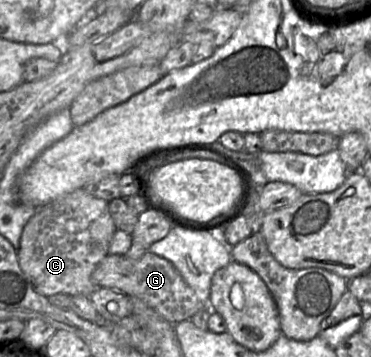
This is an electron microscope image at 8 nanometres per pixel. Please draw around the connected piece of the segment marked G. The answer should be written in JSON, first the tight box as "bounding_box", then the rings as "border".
{"bounding_box":[92,251,208,324],"border":[[[147,251],[139,259],[126,255],[104,257],[92,273],[96,287],[122,291],[132,299],[139,299],[171,324],[191,319],[197,312],[208,307],[167,259]]]}

